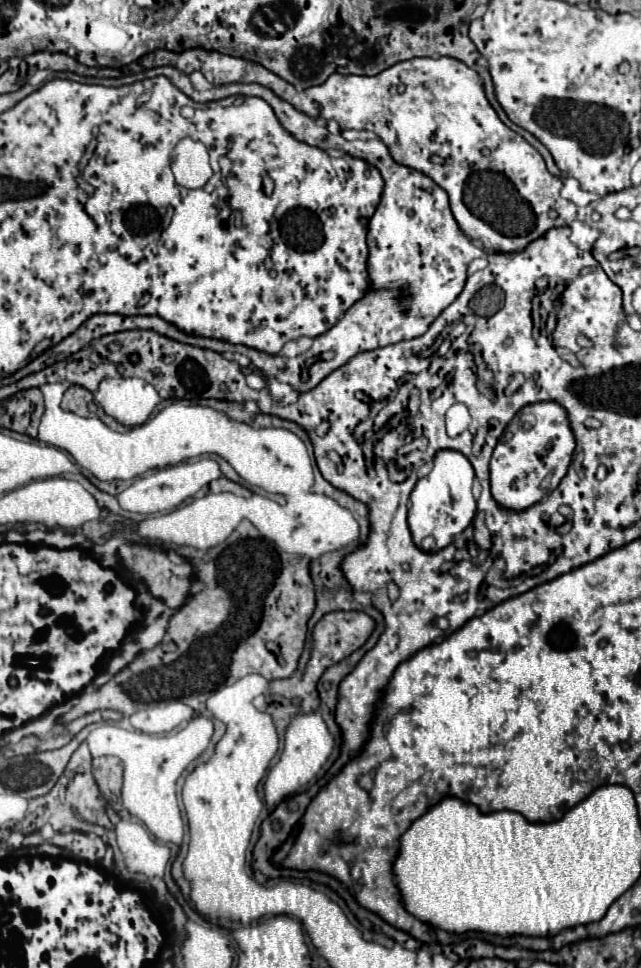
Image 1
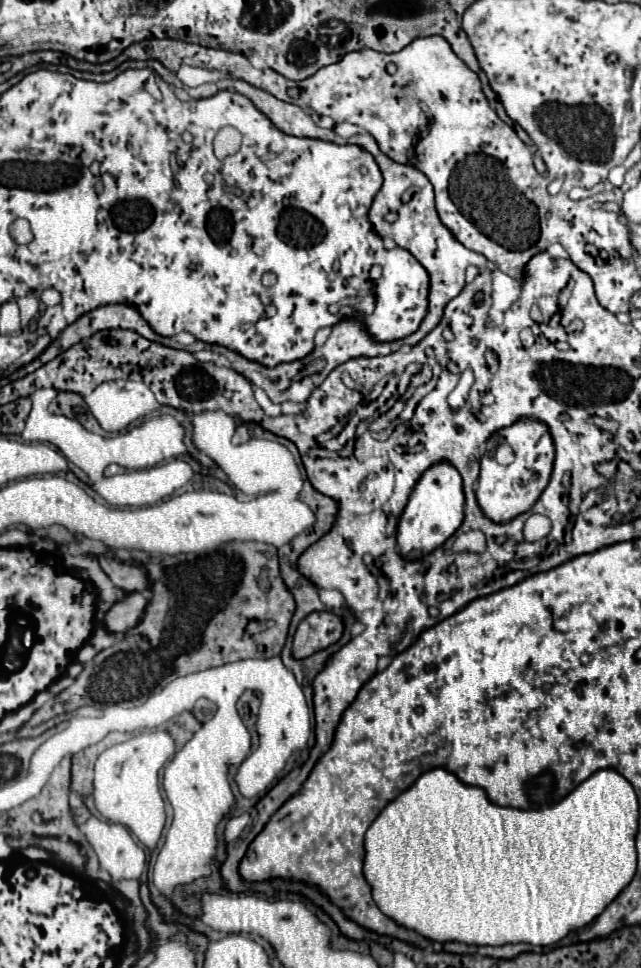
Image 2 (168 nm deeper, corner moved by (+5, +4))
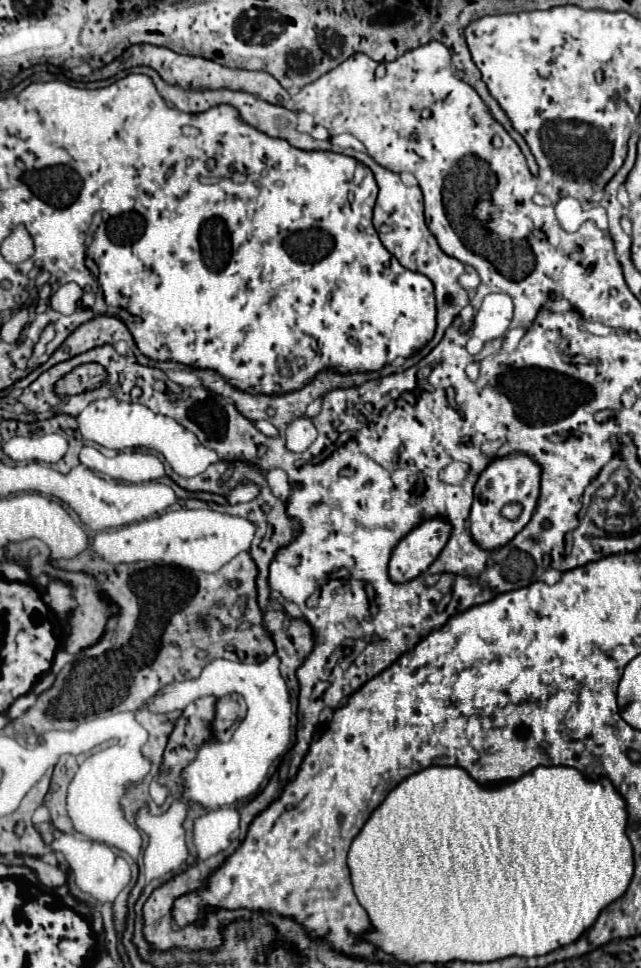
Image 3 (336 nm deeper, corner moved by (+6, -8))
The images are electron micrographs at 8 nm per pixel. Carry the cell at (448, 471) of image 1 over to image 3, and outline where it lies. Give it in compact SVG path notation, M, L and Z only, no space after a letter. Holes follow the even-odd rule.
M427 517L411 529L391 551L389 577L395 583L407 583L425 573L439 557L451 535L451 521L445 517Z

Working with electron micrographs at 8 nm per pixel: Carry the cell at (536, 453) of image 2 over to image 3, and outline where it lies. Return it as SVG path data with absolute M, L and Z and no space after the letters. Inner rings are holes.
M515 453L515 455L505 455L505 457L493 459L485 467L485 471L479 475L479 481L475 485L475 499L473 499L471 515L469 515L473 539L487 551L499 549L505 543L509 543L529 523L529 519L537 507L539 489L541 489L541 465L537 461L533 461L529 455ZM509 503L523 505L521 515L513 521L501 513L501 509Z

